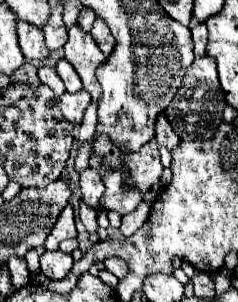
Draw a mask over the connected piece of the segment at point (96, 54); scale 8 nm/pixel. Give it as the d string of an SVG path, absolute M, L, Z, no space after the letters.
M78 23L68 29L68 43L64 45L66 61L76 69L80 75L84 89L92 95L92 101L100 99L100 85L94 75L96 67L106 61L106 55L98 49L98 43L94 41L92 33L86 33Z

